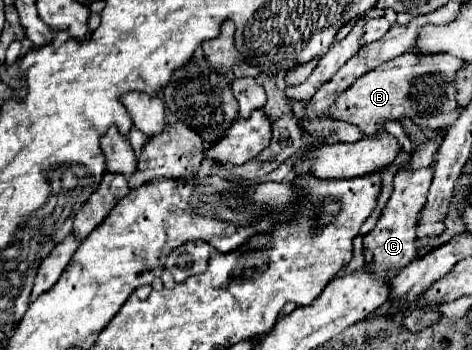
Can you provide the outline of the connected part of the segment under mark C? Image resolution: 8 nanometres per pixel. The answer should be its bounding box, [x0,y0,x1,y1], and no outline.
[363,167,433,275]

